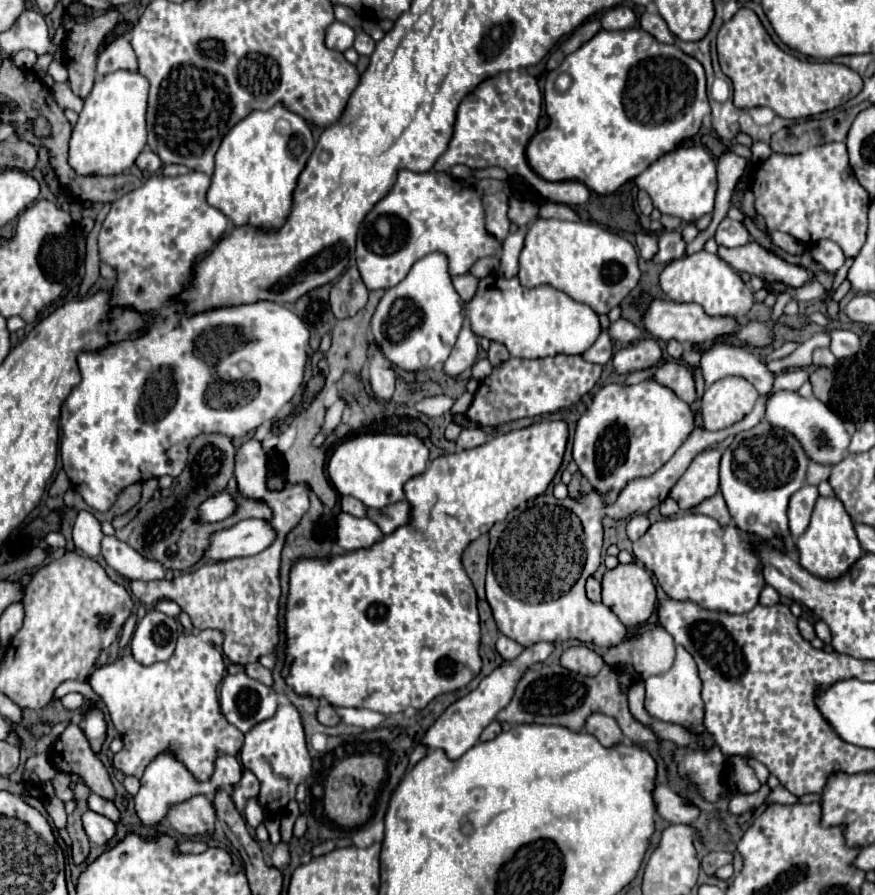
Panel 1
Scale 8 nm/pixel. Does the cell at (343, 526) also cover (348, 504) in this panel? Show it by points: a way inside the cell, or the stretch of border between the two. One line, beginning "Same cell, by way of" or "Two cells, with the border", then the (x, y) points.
Two cells, with the border (339, 510), (351, 514), (356, 518), (367, 517)

